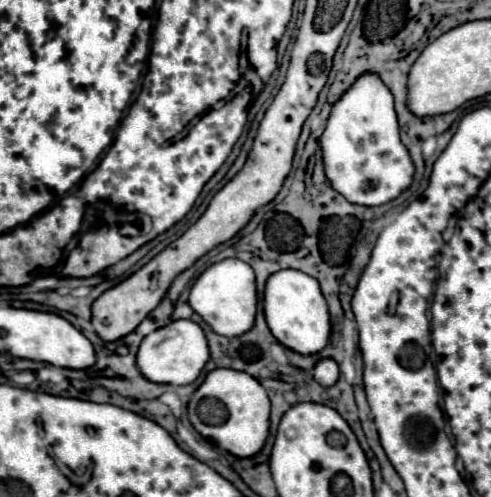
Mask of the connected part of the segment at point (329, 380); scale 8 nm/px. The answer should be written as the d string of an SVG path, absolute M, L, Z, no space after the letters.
M324 358L324 360L320 360L320 362L314 366L312 374L314 374L314 380L316 380L318 384L322 384L322 386L332 386L332 384L338 380L340 370L338 370L338 364L336 364L332 358Z

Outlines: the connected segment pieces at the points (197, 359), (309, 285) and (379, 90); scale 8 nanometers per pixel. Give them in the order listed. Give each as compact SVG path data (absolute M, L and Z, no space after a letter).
M174 320L168 326L162 326L162 328L150 332L142 340L142 344L138 348L136 364L138 364L138 370L142 372L142 376L146 376L146 380L150 380L150 382L184 386L198 378L200 370L208 362L208 356L210 356L210 352L208 352L208 344L206 344L206 336L204 336L202 328L192 320Z
M282 270L268 278L264 290L264 316L274 338L298 354L316 354L328 342L330 316L326 300L320 292L320 284L304 272Z
M374 72L358 76L358 80L342 94L342 100L332 104L326 130L322 132L318 144L330 186L352 204L386 204L412 182L414 164L400 142L394 96L390 96L390 88L386 88Z

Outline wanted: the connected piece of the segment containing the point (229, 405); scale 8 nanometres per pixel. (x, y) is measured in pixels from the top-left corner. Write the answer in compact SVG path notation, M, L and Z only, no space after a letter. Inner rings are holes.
M216 368L206 374L202 386L194 392L188 416L192 426L206 438L212 440L222 450L238 456L238 458L250 458L260 452L260 448L266 442L268 426L270 426L270 400L262 384L254 380L252 376L246 376L246 372L234 372L230 368ZM200 404L214 404L214 414L202 416Z

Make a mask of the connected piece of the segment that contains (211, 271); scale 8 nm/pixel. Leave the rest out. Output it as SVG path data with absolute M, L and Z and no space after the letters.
M226 258L222 262L212 264L196 278L194 286L190 288L188 304L220 336L240 336L248 332L256 316L254 270L238 258Z

